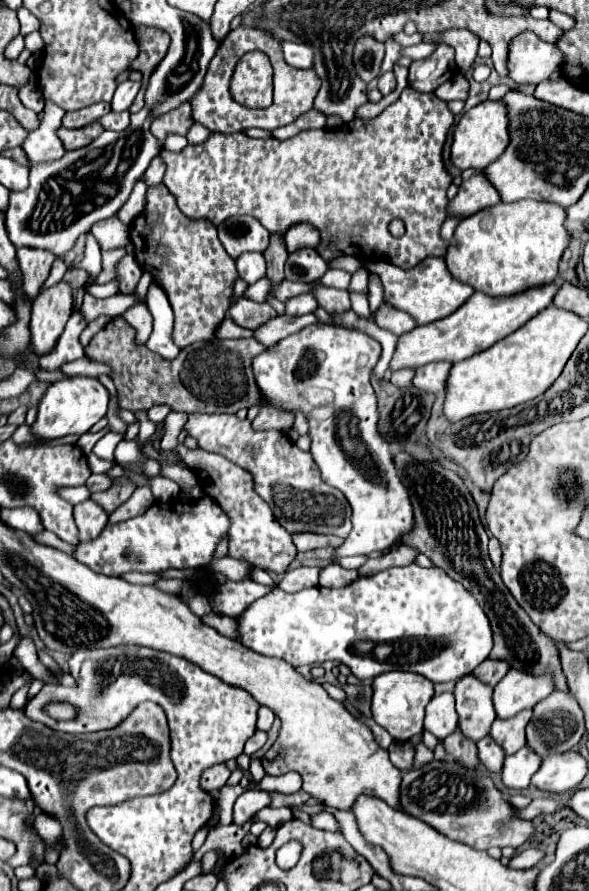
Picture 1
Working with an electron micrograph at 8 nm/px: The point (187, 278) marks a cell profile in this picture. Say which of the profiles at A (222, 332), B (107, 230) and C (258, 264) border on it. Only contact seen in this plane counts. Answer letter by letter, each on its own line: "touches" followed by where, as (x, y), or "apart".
A: touches (218, 325)
B: touches (129, 236)
C: touches (236, 267)

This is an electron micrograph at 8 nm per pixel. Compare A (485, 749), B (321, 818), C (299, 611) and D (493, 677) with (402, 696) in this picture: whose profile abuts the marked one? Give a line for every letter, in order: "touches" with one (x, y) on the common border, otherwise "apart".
A: apart
B: apart
C: touches (407, 671)
D: apart

